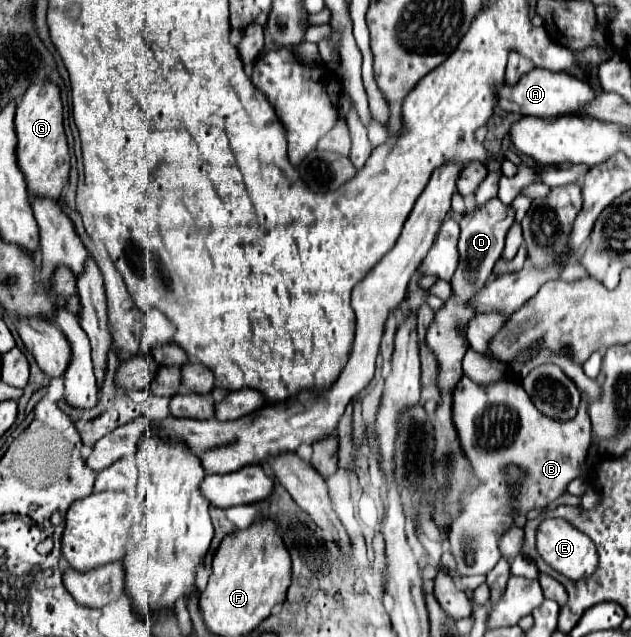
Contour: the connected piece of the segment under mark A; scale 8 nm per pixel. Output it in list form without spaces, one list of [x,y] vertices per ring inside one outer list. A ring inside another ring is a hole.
[[[530,70],[526,72],[514,86],[500,86],[500,102],[498,108],[506,112],[516,112],[522,116],[562,116],[562,114],[576,114],[582,104],[590,102],[596,94],[600,94],[600,88],[592,88],[586,80],[570,76],[566,72],[552,72],[552,70]]]

